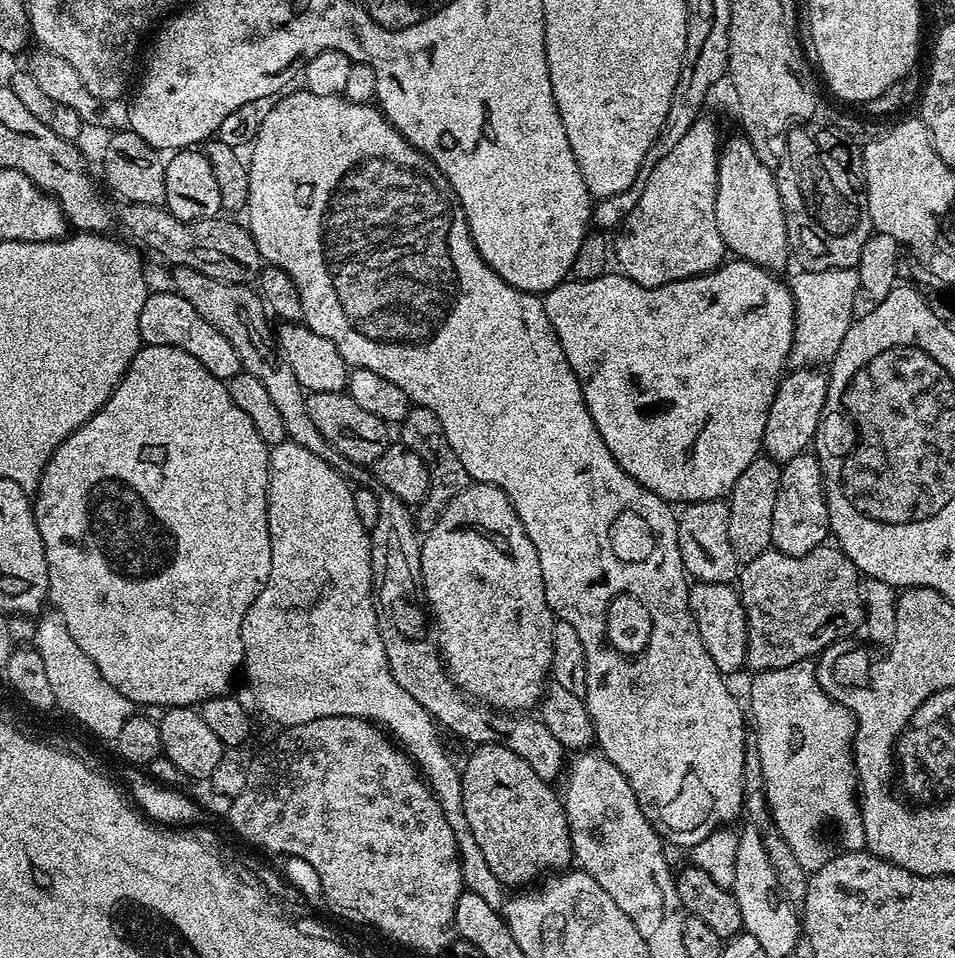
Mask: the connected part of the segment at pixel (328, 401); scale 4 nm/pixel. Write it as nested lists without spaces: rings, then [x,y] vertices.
[[[347,391],[307,393],[306,410],[314,426],[318,426],[318,434],[322,434],[322,438],[326,438],[326,442],[330,442],[330,446],[334,446],[338,454],[342,454],[353,464],[375,465],[376,460],[388,449],[389,425],[382,418],[374,418],[374,414],[362,410],[362,406],[358,406],[358,402],[354,402]]]

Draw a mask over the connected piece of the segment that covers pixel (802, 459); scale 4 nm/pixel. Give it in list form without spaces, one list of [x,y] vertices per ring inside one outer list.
[[[809,450],[783,461],[778,498],[774,502],[772,548],[791,556],[801,556],[829,539],[828,506],[824,497],[824,475],[815,451]]]

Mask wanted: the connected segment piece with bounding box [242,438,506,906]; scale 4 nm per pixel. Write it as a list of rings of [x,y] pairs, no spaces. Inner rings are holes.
[[[285,438],[282,443],[269,447],[270,578],[242,618],[243,675],[248,675],[248,688],[257,706],[274,723],[280,724],[276,726],[293,728],[318,718],[353,716],[370,720],[391,733],[420,769],[421,776],[436,795],[438,806],[442,806],[442,814],[446,814],[450,830],[454,830],[465,889],[478,894],[486,902],[503,905],[505,885],[494,878],[494,870],[490,870],[470,830],[466,810],[462,810],[461,769],[440,745],[441,733],[436,721],[426,709],[418,706],[418,702],[414,702],[414,698],[410,698],[410,694],[406,694],[406,690],[402,690],[402,686],[398,686],[398,682],[394,682],[394,674],[386,662],[372,586],[372,538],[369,529],[362,526],[358,510],[354,510],[352,494],[349,481],[318,458],[318,454],[310,454],[306,446],[298,446],[298,442]]]

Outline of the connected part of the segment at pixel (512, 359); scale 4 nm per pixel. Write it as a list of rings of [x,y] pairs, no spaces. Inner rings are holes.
[[[307,90],[299,91],[289,91],[287,94],[281,95],[275,101],[277,104],[273,103],[269,107],[266,118],[258,130],[256,139],[250,145],[252,160],[250,156],[250,163],[248,164],[250,194],[248,195],[248,207],[246,209],[246,217],[248,216],[246,227],[251,232],[254,242],[258,246],[261,261],[286,270],[286,274],[290,274],[290,278],[302,298],[303,323],[307,324],[310,330],[314,330],[314,334],[322,334],[322,338],[330,338],[330,342],[334,342],[334,346],[338,346],[338,354],[342,354],[344,361],[352,368],[374,370],[374,374],[379,374],[379,376],[386,378],[389,382],[394,382],[394,386],[398,386],[398,390],[402,390],[402,394],[406,394],[409,401],[415,407],[425,408],[434,414],[438,414],[438,422],[442,422],[442,430],[446,430],[446,438],[450,442],[454,454],[458,454],[458,458],[462,462],[462,466],[467,470],[469,477],[481,484],[498,486],[510,498],[510,502],[514,506],[514,510],[518,514],[518,518],[522,522],[530,542],[534,542],[534,550],[538,550],[538,562],[542,566],[542,582],[544,583],[544,593],[546,594],[548,608],[556,620],[570,622],[570,626],[574,626],[579,640],[582,641],[582,650],[586,650],[586,686],[584,687],[583,698],[584,705],[588,708],[590,718],[594,722],[594,730],[596,731],[595,743],[598,745],[599,751],[607,760],[614,762],[614,766],[618,766],[618,770],[622,770],[626,782],[630,782],[630,790],[634,790],[634,798],[638,798],[638,806],[642,806],[642,814],[646,814],[650,826],[654,826],[654,830],[658,835],[667,841],[669,845],[679,845],[684,850],[691,849],[692,845],[702,842],[702,838],[706,838],[712,832],[731,825],[728,823],[736,815],[741,815],[744,806],[742,772],[744,741],[746,737],[746,730],[744,730],[746,712],[745,709],[744,712],[740,709],[739,702],[732,697],[731,690],[724,685],[726,676],[718,670],[718,666],[714,664],[713,658],[710,658],[710,654],[707,653],[702,636],[699,634],[698,626],[695,625],[695,618],[692,617],[691,608],[688,605],[690,577],[684,570],[682,554],[678,550],[678,526],[676,525],[678,516],[674,511],[673,505],[669,504],[667,500],[663,500],[658,494],[646,490],[646,486],[642,486],[634,478],[630,478],[630,474],[626,474],[626,470],[622,470],[622,466],[618,466],[614,454],[610,454],[606,442],[602,442],[602,434],[598,434],[598,430],[590,418],[590,410],[584,401],[582,386],[578,382],[574,370],[570,370],[570,362],[566,362],[566,354],[562,350],[558,334],[554,334],[554,326],[550,326],[550,318],[546,318],[543,299],[535,292],[523,292],[507,284],[478,254],[478,250],[474,246],[474,238],[468,229],[466,214],[462,210],[462,206],[458,202],[450,182],[446,182],[442,170],[438,170],[438,166],[434,166],[434,162],[429,156],[422,154],[410,142],[406,142],[406,138],[402,138],[399,130],[384,117],[383,112],[380,111],[375,103],[359,104],[345,98],[343,95],[315,96],[313,92]]]

